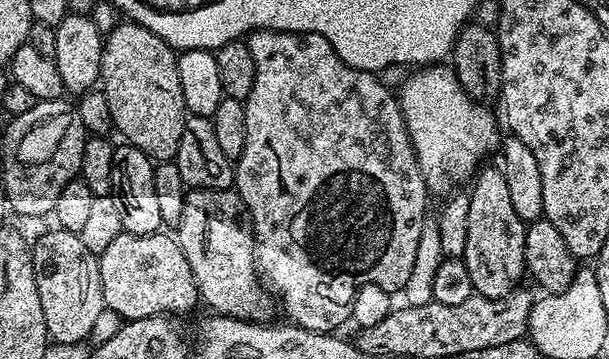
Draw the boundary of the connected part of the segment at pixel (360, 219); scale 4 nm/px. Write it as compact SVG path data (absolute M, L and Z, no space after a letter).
M258 29L247 34L248 50L250 55L254 55L254 87L250 91L248 100L244 102L244 110L246 111L246 147L242 147L242 155L234 163L234 188L239 193L244 208L246 210L247 220L250 222L253 238L256 242L256 268L259 276L262 278L263 284L278 298L278 305L284 308L284 313L289 322L293 325L301 325L304 329L309 329L312 333L332 333L345 320L350 317L352 300L356 297L356 292L364 285L377 285L382 287L390 295L403 290L410 273L414 268L415 255L418 250L419 235L422 232L423 219L429 212L428 196L430 190L424 181L424 176L420 170L420 164L416 158L416 152L412 146L412 140L408 134L408 128L404 122L404 116L400 110L400 103L395 92L392 93L379 80L381 79L375 73L367 73L361 69L350 67L340 58L338 51L334 51L334 47L330 47L330 43L326 39L322 39L322 35L317 33L281 33L274 29Z

